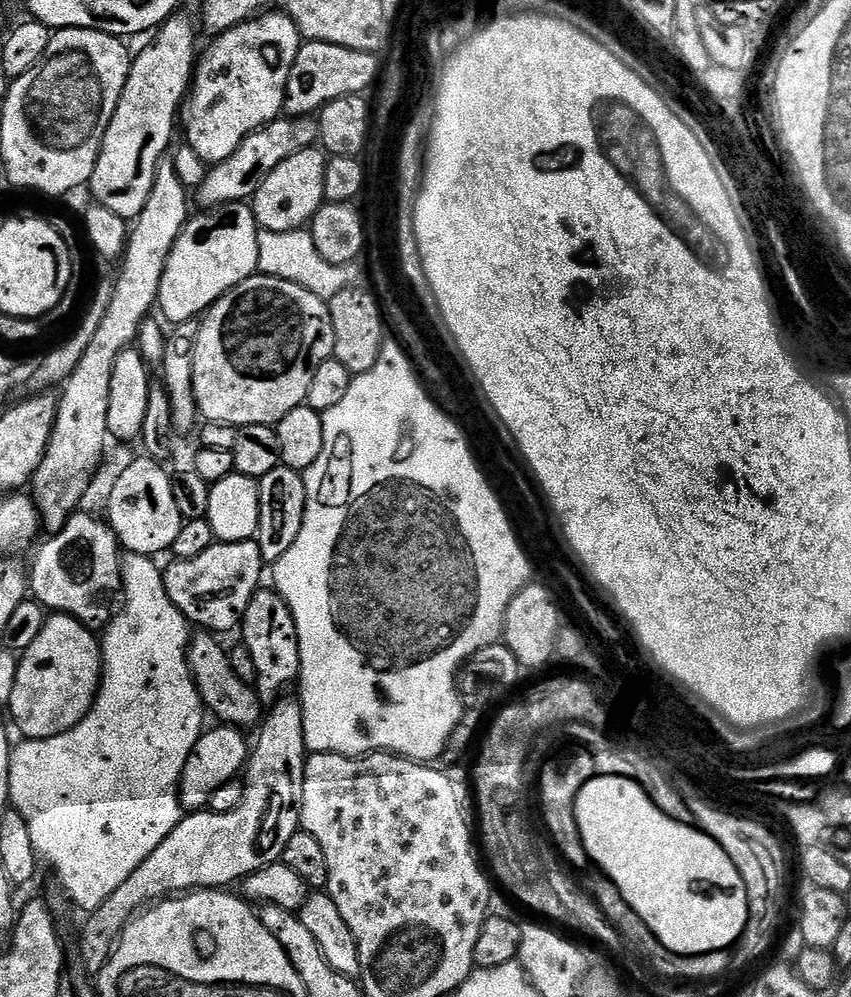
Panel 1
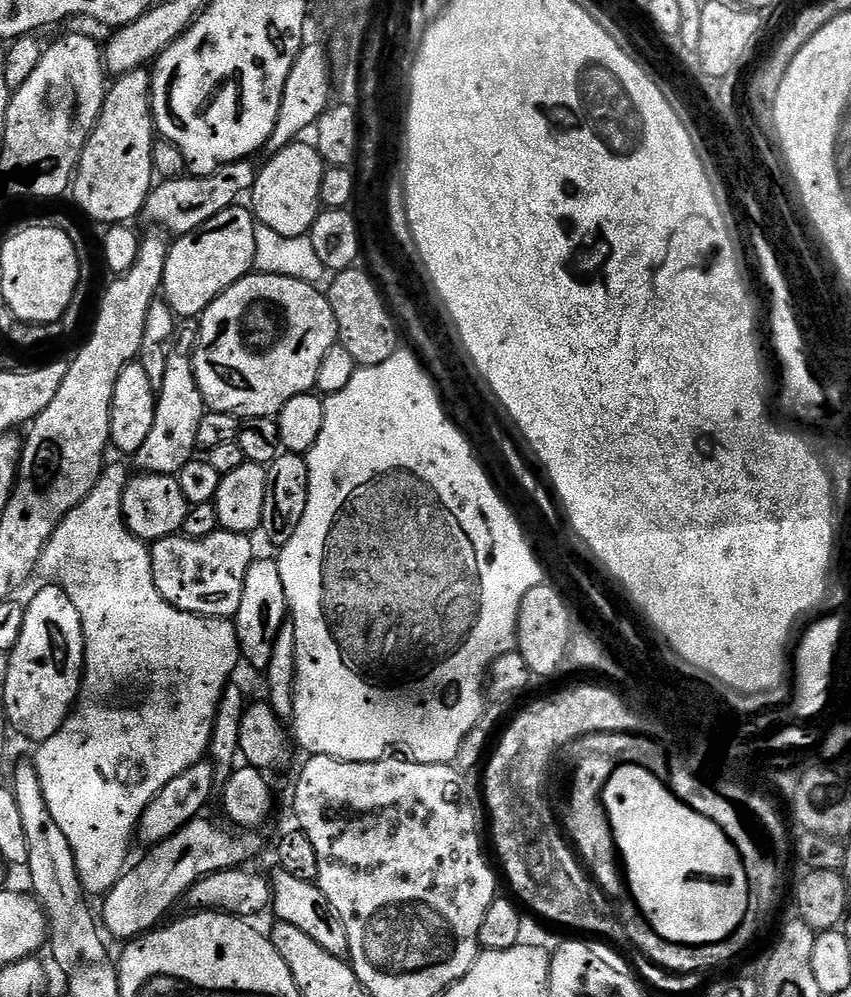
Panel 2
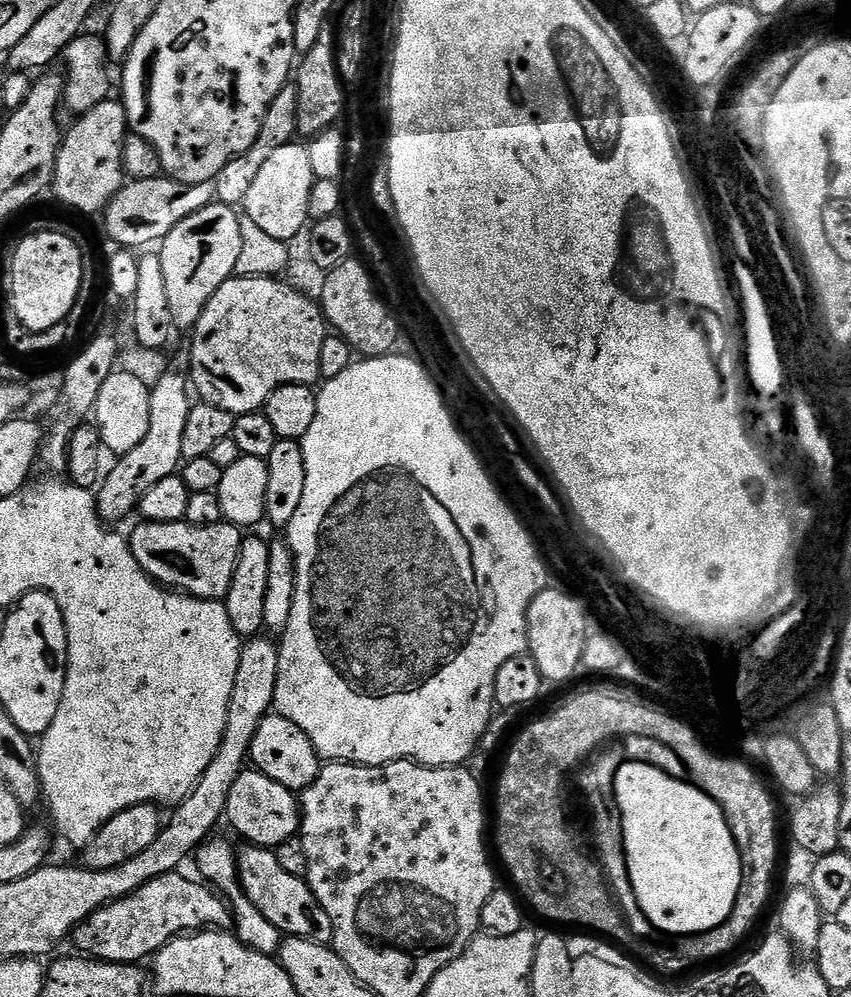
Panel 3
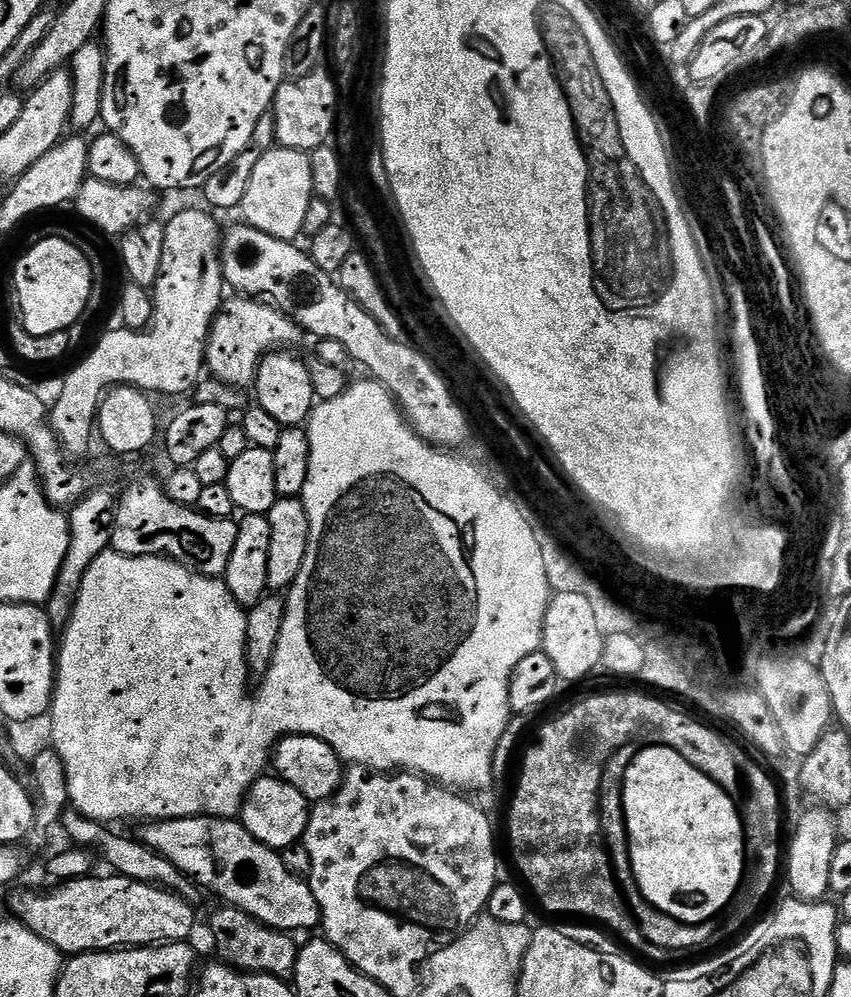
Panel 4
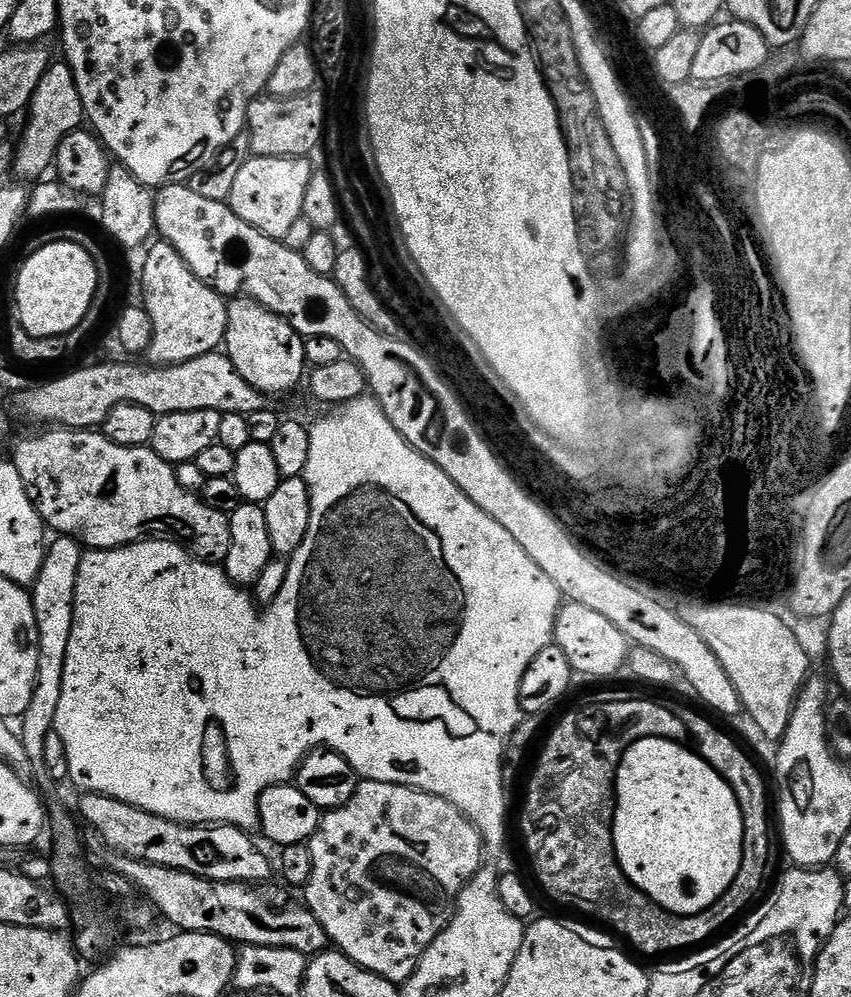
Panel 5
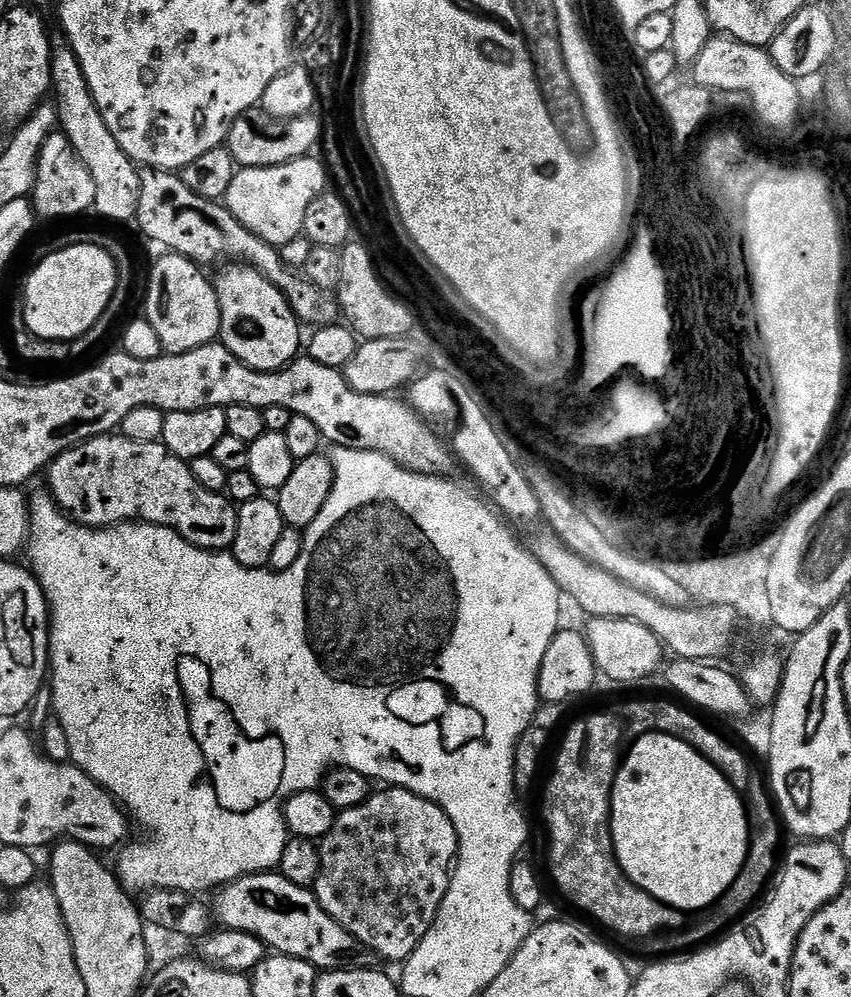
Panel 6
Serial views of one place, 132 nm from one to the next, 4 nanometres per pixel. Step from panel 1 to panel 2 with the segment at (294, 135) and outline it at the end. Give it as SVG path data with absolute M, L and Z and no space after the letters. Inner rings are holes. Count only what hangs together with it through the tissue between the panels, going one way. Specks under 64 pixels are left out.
M251 159L235 160L232 164L222 166L217 172L209 176L185 174L176 177L175 180L161 179L146 198L142 220L148 224L157 224L160 228L169 228L173 237L185 236L198 230L198 226L210 222L210 218L214 218L214 214L222 214L222 210L233 207L239 201L236 200L239 196L247 197L251 193L258 171L257 165L254 166L252 163Z

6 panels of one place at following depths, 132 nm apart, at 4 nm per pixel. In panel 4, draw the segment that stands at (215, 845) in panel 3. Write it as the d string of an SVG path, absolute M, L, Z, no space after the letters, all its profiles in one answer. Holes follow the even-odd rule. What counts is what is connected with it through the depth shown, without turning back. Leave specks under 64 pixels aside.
M231 906L220 909L209 918L212 927L212 940L216 943L219 963L227 964L238 972L257 972L263 976L273 976L287 981L296 971L298 944L291 935L278 932L274 928L258 923L250 914Z

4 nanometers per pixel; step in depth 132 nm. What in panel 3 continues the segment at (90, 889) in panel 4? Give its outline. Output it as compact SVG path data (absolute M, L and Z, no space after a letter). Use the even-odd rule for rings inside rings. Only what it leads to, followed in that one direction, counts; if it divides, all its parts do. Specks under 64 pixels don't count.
M179 871L170 874L162 874L146 886L142 886L131 896L124 896L99 908L94 914L86 917L81 924L72 930L71 943L76 943L77 953L87 954L89 957L105 961L110 964L135 964L139 965L140 960L147 961L155 957L161 948L176 939L177 936L191 934L193 932L232 932L232 905L224 897L217 894L216 889L199 879L191 880L188 876L180 876Z

